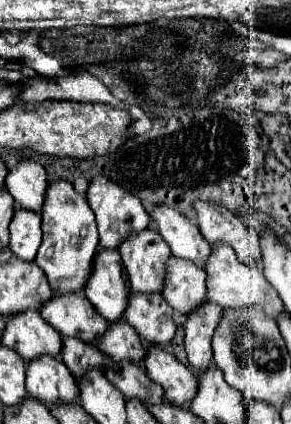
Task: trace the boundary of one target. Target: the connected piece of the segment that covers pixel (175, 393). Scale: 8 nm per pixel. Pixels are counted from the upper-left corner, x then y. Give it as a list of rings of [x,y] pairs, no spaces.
[[[148,347],[144,365],[148,375],[164,387],[164,399],[172,399],[172,403],[180,407],[190,405],[196,395],[196,377],[170,349],[164,351],[164,347]]]

